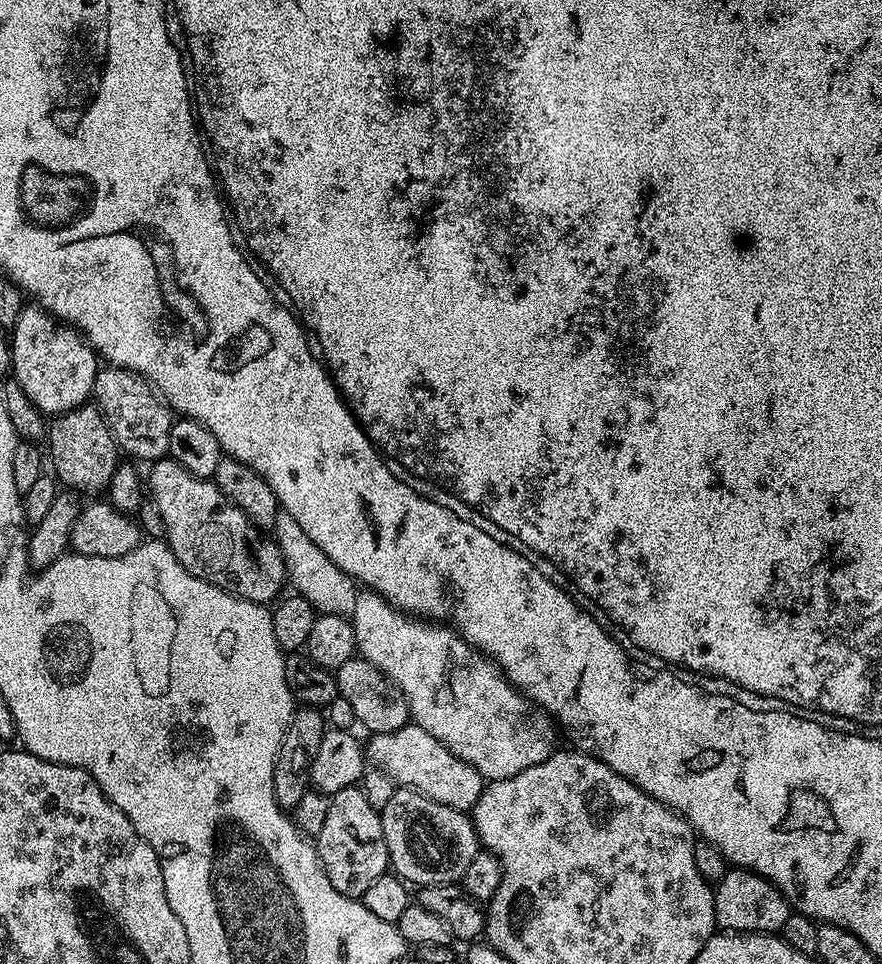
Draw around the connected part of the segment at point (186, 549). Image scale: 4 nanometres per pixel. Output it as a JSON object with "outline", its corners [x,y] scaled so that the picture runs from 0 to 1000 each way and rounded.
{"outline":[[[194,475],[178,477],[171,485],[172,491],[166,494],[166,506],[179,523],[186,543],[185,559],[197,579],[215,595],[247,608],[253,614],[307,628],[324,610],[321,577],[312,561],[247,508],[244,498],[224,496]]]}

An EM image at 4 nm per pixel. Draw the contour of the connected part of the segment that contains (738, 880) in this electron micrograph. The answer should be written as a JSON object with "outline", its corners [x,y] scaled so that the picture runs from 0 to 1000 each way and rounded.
{"outline":[[[827,899],[807,926],[813,964],[825,969],[880,969],[896,949],[893,933],[867,909],[846,900]]]}

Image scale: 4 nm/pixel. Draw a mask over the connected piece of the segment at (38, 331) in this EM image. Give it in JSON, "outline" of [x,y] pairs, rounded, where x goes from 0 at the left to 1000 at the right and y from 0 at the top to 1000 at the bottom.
{"outline":[[[29,317],[23,323],[18,337],[11,342],[11,386],[29,413],[34,413],[34,417],[51,433],[62,434],[84,425],[91,419],[101,418],[110,385],[109,366],[101,361],[99,353],[83,337],[65,332],[58,324],[52,324],[44,317]]]}

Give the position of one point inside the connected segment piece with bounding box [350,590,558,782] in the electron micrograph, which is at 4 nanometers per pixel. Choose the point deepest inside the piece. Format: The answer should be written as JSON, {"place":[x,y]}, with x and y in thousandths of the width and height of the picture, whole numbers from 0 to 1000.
{"place":[515,717]}

